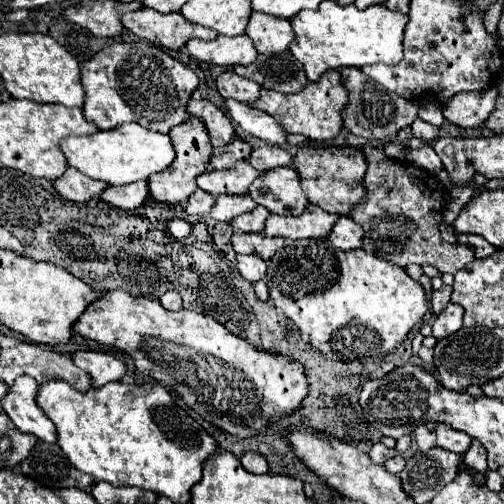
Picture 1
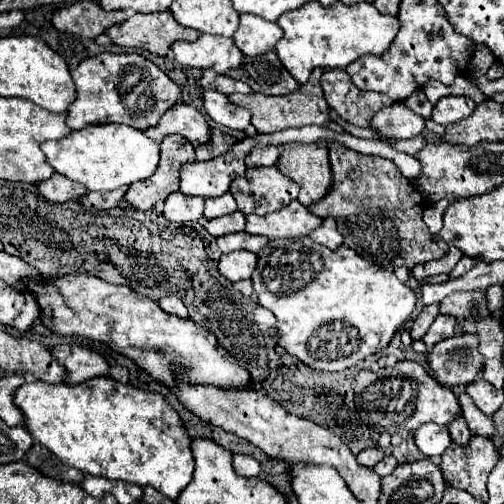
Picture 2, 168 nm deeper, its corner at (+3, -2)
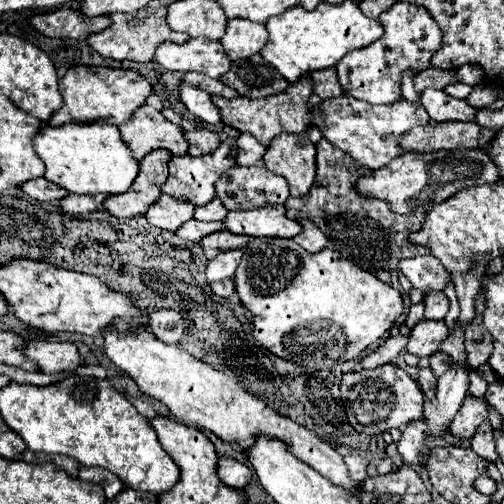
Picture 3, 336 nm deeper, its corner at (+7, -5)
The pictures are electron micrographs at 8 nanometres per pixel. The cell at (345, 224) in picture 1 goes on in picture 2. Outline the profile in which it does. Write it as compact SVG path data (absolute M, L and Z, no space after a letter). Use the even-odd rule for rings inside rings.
M327 217L325 219L325 223L319 227L319 229L315 229L311 235L309 235L313 241L317 241L317 243L321 243L323 247L327 247L327 249L337 249L341 243L343 243L343 235L339 233L339 229L337 229L337 223L333 221L333 217Z

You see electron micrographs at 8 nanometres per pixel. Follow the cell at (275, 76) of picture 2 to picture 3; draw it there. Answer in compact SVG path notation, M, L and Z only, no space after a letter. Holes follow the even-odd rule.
M261 54L231 62L229 72L225 72L219 80L237 90L237 94L255 100L277 94L289 86L289 82L261 58Z

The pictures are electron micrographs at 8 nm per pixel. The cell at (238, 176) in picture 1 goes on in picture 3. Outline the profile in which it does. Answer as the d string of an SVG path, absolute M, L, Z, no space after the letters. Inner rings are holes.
M223 136L219 148L205 154L205 156L199 156L199 158L193 158L189 154L173 156L167 164L169 166L169 178L161 186L161 192L169 194L177 200L191 202L195 206L205 206L207 202L211 202L215 198L215 182L219 180L221 172L225 172L227 168L231 168L235 164L235 156L237 156L237 142L235 142L235 138L229 138L229 136Z

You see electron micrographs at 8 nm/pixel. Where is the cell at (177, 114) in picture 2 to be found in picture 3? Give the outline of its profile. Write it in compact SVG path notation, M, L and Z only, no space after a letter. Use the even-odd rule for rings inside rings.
M151 106L137 108L131 120L119 126L119 132L123 142L131 148L135 160L143 160L145 154L159 148L169 150L175 156L187 154L183 128L165 120L165 116Z

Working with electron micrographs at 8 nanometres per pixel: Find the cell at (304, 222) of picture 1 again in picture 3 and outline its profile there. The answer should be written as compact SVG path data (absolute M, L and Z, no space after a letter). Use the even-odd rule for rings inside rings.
M263 206L255 210L229 212L225 228L233 234L245 236L273 236L273 238L295 238L301 232L301 224L285 216L283 206Z

